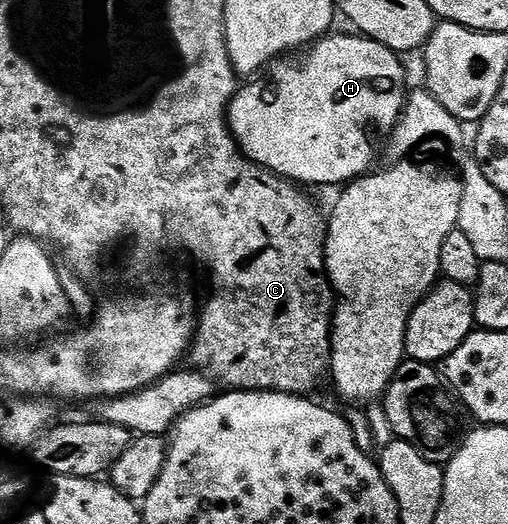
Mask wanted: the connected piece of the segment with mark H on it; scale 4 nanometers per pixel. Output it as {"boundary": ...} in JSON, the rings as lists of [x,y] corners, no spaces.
{"boundary":[[[340,33],[332,36],[325,35],[312,42],[299,55],[285,55],[273,61],[272,74],[264,85],[256,81],[245,89],[244,86],[237,88],[228,106],[228,128],[241,153],[256,162],[261,170],[275,173],[289,183],[301,181],[304,185],[343,187],[365,176],[373,168],[368,125],[385,125],[386,130],[394,130],[408,100],[410,86],[404,78],[401,54],[363,35],[347,37]]]}

